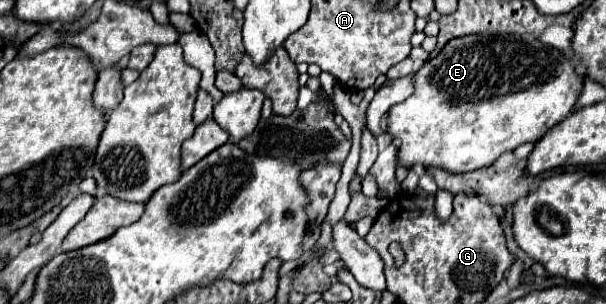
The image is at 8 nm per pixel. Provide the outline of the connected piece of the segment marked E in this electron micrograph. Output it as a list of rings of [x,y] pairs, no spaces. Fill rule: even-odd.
[[[466,35],[456,37],[444,49],[428,59],[414,73],[414,95],[390,107],[386,113],[386,133],[398,141],[398,167],[424,165],[438,167],[450,173],[468,173],[492,165],[502,153],[516,149],[522,143],[536,141],[550,127],[570,115],[582,91],[582,77],[574,71],[568,57],[538,39],[520,37],[486,37]]]

